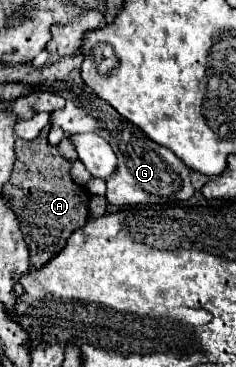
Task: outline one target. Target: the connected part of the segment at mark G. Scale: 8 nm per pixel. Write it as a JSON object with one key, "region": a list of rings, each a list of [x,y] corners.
{"region":[[[70,88],[66,96],[66,108],[52,114],[52,124],[60,126],[66,134],[74,132],[96,132],[114,148],[118,166],[116,174],[106,178],[106,200],[114,206],[136,206],[136,204],[166,204],[166,202],[186,202],[194,196],[190,184],[190,170],[174,156],[172,150],[152,142],[138,126],[122,118],[112,106],[96,98],[92,90]]]}

